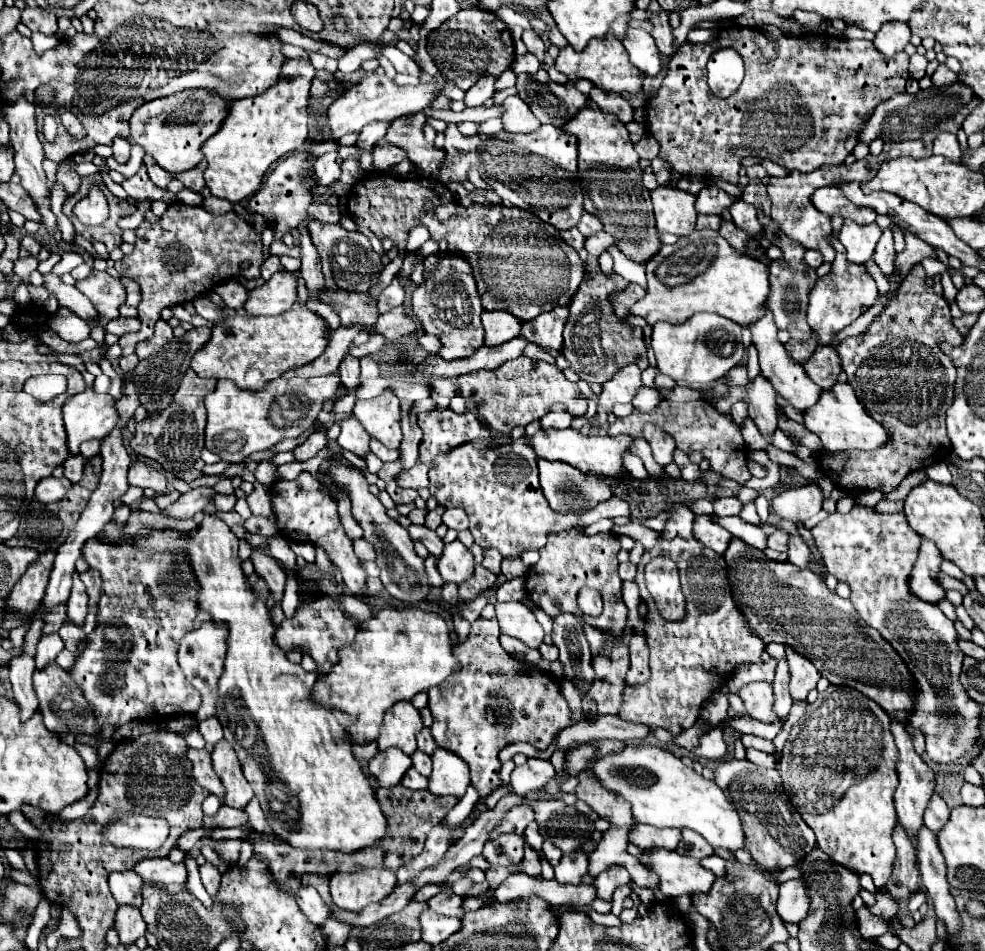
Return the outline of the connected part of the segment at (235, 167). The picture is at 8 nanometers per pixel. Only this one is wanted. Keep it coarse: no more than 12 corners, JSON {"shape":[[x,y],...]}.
{"shape":[[287,61],[203,145],[211,195],[239,203],[307,139],[315,67]]}

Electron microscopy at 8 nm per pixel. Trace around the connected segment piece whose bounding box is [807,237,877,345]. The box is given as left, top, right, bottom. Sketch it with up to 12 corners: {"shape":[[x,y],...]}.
{"shape":[[837,257],[811,291],[807,323],[819,345],[861,317],[877,299],[863,265]]}

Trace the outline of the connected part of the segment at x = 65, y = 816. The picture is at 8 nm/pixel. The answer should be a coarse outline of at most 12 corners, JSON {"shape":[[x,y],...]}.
{"shape":[[99,787],[85,798],[65,807],[59,817],[72,821],[82,817],[93,806]]}

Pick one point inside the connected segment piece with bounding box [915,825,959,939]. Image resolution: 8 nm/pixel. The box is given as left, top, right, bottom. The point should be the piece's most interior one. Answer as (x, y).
(933, 873)

